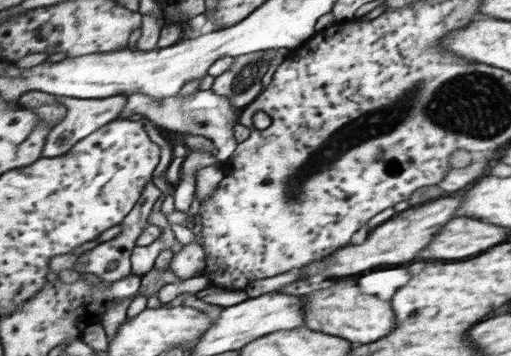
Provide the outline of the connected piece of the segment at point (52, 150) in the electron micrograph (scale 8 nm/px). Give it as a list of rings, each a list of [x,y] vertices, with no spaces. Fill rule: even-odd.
[[[114,95],[107,99],[85,99],[72,98],[72,96],[55,96],[61,103],[66,104],[67,114],[66,120],[58,126],[58,130],[54,128],[54,132],[48,138],[48,148],[44,150],[44,156],[48,158],[56,158],[62,154],[68,154],[78,142],[82,142],[84,138],[88,138],[92,132],[100,130],[102,126],[112,123],[120,118],[122,111],[126,109],[130,96]]]

